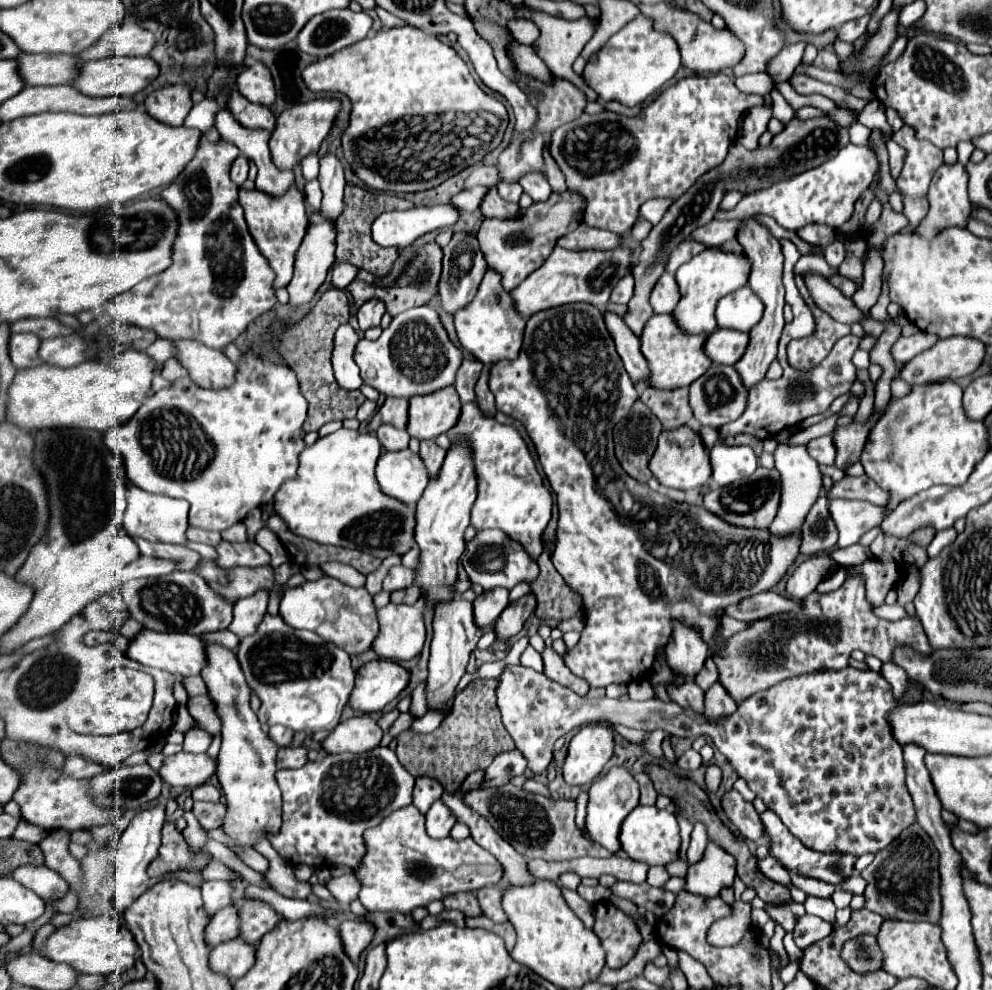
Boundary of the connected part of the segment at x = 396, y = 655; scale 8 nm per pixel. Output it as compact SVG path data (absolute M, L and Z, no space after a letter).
M388 603L384 609L378 609L376 615L378 615L378 623L380 623L378 637L372 643L372 651L376 655L380 655L382 659L392 659L392 661L410 661L416 655L420 655L424 639L426 639L424 619L422 619L420 607Z

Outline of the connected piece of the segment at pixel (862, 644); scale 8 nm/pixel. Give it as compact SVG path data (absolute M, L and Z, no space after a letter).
M846 579L844 585L830 595L812 593L804 599L802 607L806 607L802 615L776 615L756 621L746 631L726 639L726 651L714 661L722 687L738 705L756 691L764 691L782 679L822 667L842 669L848 665L848 657L854 649L874 655L880 661L890 661L892 649L898 643L908 643L922 653L932 651L922 623L916 617L902 621L878 619L864 597L864 583L860 579Z

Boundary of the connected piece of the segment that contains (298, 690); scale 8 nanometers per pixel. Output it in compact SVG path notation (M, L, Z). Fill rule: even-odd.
M266 613L254 635L242 637L238 663L248 687L258 695L258 719L266 725L284 725L292 731L332 731L340 723L344 705L354 687L350 657L340 647L326 643L312 631L298 631L284 623L280 615Z

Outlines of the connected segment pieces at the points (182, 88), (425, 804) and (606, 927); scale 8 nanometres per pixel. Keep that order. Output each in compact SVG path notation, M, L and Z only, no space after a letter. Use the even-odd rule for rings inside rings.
M166 85L160 89L154 89L144 99L146 113L154 115L166 125L182 125L188 111L192 107L190 87L188 85Z
M426 775L416 779L416 787L414 787L414 805L418 807L418 811L426 813L430 809L430 803L434 803L434 799L438 799L444 793L442 783L438 783L438 779L430 779Z
M600 901L594 907L594 933L606 949L606 965L620 969L638 951L642 943L636 921L610 901Z

